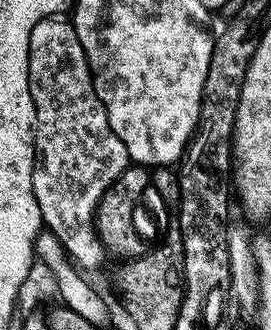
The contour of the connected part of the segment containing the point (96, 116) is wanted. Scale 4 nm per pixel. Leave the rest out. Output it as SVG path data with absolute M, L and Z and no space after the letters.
M47 17L30 31L28 78L36 117L36 161L32 178L39 213L45 228L63 243L65 252L75 264L98 265L106 259L106 254L96 233L95 211L102 195L121 177L122 171L128 169L131 161L126 145L114 134L108 112L94 91L86 51L82 51L82 43L78 43L71 20Z

